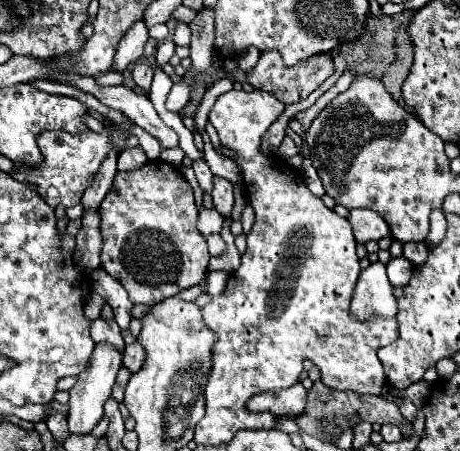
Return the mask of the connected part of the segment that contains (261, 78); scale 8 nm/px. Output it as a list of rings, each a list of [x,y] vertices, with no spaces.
[[[269,50],[269,52],[261,52],[261,58],[257,62],[257,66],[247,74],[247,80],[253,88],[257,90],[265,90],[269,94],[273,94],[277,100],[281,100],[283,104],[293,104],[293,102],[299,102],[303,98],[307,98],[313,90],[317,90],[331,74],[335,72],[335,66],[333,66],[333,60],[327,56],[327,54],[319,54],[319,56],[313,56],[293,68],[287,68],[279,56],[279,52],[275,50]]]

